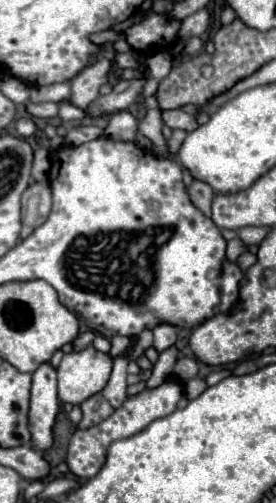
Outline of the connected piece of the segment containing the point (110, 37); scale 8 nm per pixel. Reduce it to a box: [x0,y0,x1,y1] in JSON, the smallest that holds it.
[90,31,124,45]

